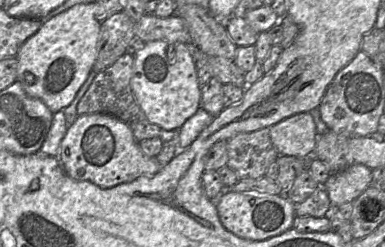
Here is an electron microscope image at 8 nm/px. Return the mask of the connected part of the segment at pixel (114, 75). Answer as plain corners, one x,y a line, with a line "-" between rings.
125,53
115,63
99,72
77,105
77,114
102,113
112,115
125,122
132,130
135,140
160,137
162,128
148,121
132,92
130,81
134,69
134,56

